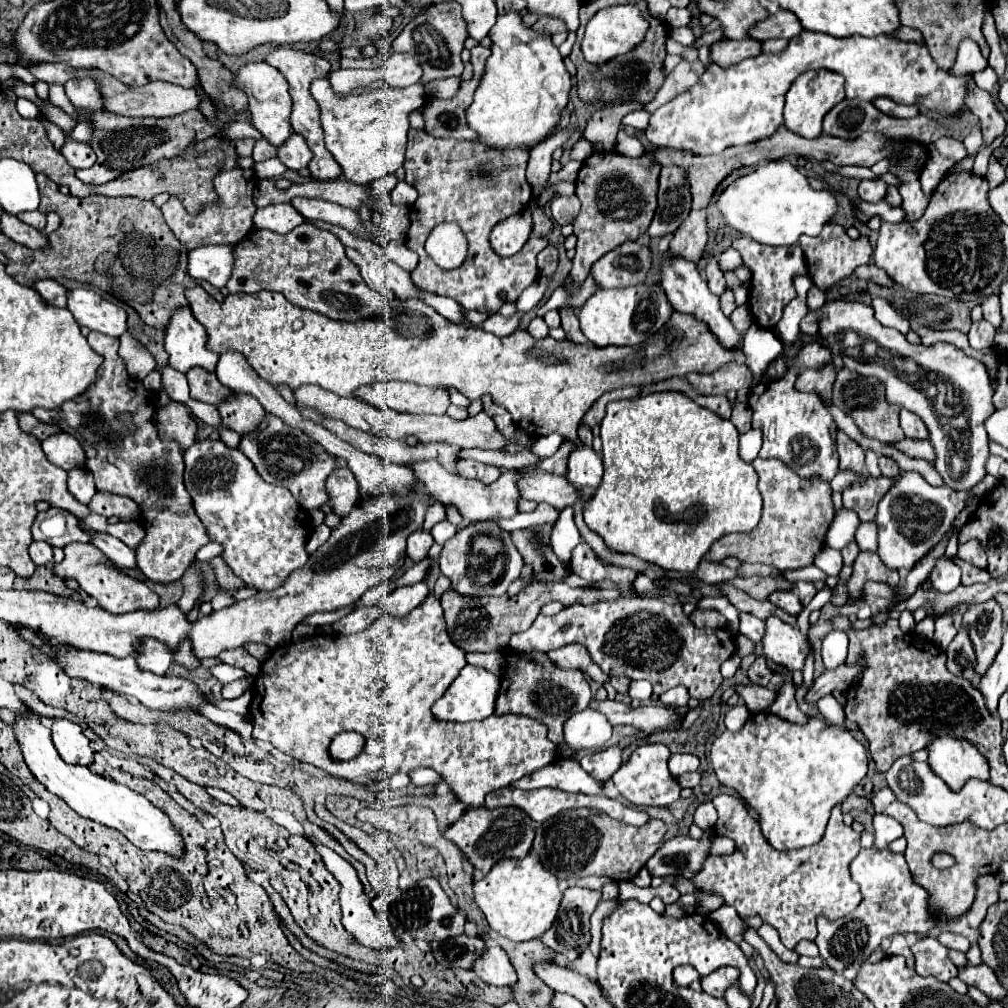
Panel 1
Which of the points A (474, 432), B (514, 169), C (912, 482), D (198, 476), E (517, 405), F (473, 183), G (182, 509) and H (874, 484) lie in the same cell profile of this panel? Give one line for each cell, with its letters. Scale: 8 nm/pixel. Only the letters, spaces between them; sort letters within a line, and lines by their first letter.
A
B F
C
D
E
G
H

